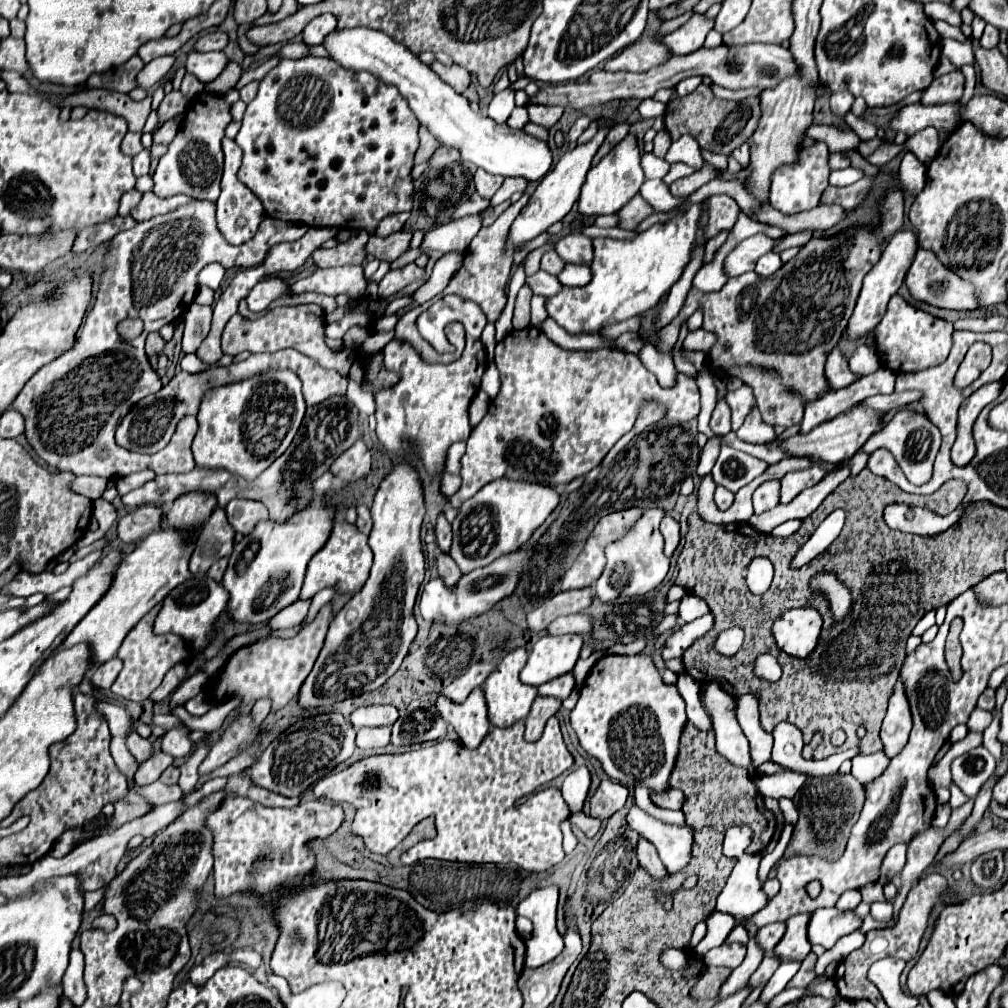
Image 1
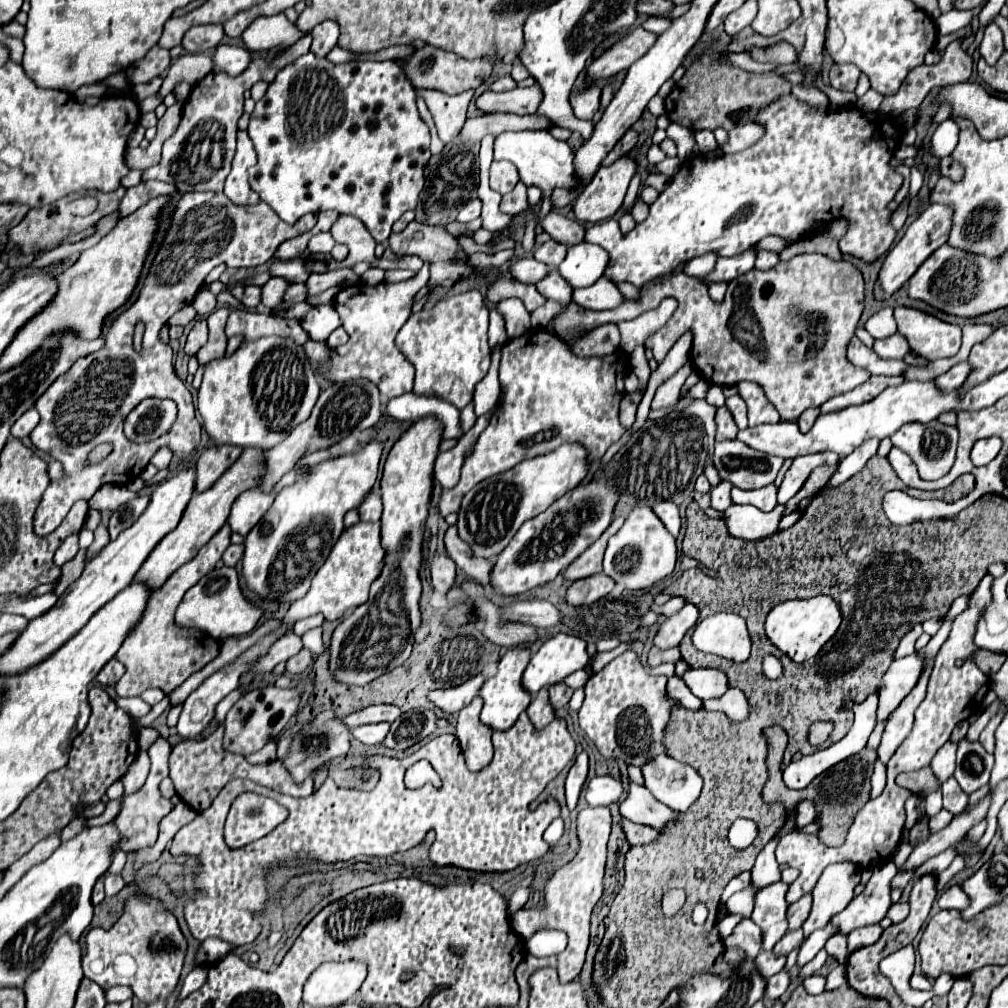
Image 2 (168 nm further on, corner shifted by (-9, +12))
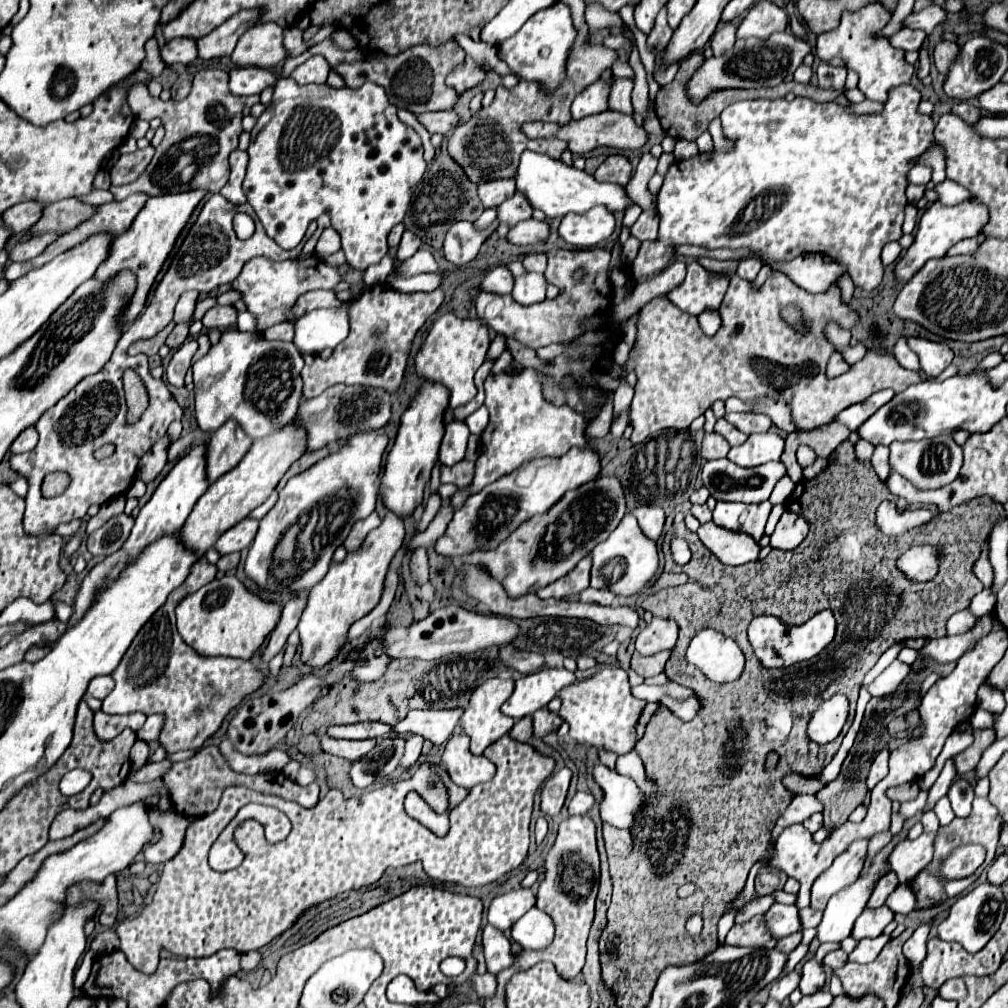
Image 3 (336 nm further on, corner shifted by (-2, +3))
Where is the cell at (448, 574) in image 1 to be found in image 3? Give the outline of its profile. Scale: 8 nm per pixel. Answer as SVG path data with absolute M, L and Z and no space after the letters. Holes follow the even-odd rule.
M505 645L499 651L503 663L507 663L509 667L513 667L515 671L527 675L527 673L535 673L539 671L539 667L545 665L545 657L539 653L529 653L529 651L517 651L511 645Z

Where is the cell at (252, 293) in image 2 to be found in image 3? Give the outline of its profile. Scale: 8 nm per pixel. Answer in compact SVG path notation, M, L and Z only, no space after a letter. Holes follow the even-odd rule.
M215 305L213 309L209 309L205 313L205 317L201 319L203 327L205 329L211 329L211 327L217 327L217 329L229 329L235 325L235 319L237 319L237 311L233 307L221 307L221 305Z

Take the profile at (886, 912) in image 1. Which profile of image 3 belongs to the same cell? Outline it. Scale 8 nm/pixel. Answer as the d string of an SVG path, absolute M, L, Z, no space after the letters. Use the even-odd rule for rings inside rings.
M899 885L899 887L889 895L889 899L886 900L885 904L895 914L908 914L915 906L915 896L911 895L909 885ZM901 895L903 895L903 897L901 897Z

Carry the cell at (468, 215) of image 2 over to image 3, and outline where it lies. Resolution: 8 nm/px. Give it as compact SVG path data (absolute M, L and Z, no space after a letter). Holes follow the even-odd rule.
M497 218L489 227L481 231L478 231L469 221L453 223L451 229L447 231L447 237L443 243L445 259L455 265L467 265L469 261L473 261L477 257L483 241L496 231L498 226Z

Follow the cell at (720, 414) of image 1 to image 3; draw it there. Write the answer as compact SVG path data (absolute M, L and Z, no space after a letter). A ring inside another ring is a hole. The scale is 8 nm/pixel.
M707 433L705 439L703 439L701 455L703 455L705 459L723 459L723 457L727 457L729 449L731 449L729 443L727 443L721 435L717 435L717 433Z

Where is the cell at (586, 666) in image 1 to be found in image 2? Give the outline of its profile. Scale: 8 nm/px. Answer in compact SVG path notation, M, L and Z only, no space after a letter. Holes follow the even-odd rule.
M578 670L578 672L570 674L564 682L566 682L570 688L580 688L580 686L586 684L586 680L588 680L588 672L586 672L586 670Z

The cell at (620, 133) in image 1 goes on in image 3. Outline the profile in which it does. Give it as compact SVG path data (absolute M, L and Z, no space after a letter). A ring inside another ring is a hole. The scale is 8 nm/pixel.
M611 155L595 171L595 179L607 181L607 183L617 183L617 185L625 187L631 179L631 163L621 155Z

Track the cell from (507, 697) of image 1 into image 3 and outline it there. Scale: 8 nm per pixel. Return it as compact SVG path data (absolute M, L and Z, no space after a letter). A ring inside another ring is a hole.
M495 677L495 679L489 679L489 681L485 681L483 685L479 685L477 689L473 689L473 693L471 693L471 699L469 699L469 705L467 705L467 709L465 709L465 713L461 715L461 719L459 719L459 725L461 725L461 729L463 729L463 733L471 739L471 753L473 755L481 755L483 753L483 749L487 749L491 743L495 743L497 739L501 739L505 733L509 733L509 729L513 727L513 719L511 717L505 717L499 709L501 709L501 705L509 699L509 695L511 695L511 691L513 691L513 679L499 679L499 677Z

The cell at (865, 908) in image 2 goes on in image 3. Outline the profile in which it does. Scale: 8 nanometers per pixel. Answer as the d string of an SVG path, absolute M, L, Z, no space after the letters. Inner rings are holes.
M883 905L879 909L865 909L859 919L855 921L855 927L853 927L853 937L855 939L875 939L883 933L883 929L893 921L893 911Z

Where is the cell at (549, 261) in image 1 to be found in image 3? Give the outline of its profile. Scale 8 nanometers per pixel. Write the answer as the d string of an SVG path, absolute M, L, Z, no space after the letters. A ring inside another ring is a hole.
M535 253L535 255L525 255L523 257L523 267L527 271L535 271L535 273L543 273L547 267L547 257L545 253Z

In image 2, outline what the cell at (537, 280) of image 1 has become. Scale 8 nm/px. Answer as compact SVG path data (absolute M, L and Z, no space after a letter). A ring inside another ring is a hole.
M524 256L518 258L516 262L512 262L512 276L518 282L526 282L526 284L536 284L540 282L540 278L544 278L550 272L550 266L538 262L534 256Z

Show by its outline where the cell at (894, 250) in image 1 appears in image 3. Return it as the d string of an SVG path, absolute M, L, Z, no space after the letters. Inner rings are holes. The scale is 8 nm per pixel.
M967 199L967 201L963 201L959 205L951 205L951 207L943 205L939 201L933 203L931 207L927 207L927 211L919 219L919 229L917 229L917 235L915 235L915 243L897 261L897 267L895 267L897 279L899 281L909 281L929 259L943 257L949 251L951 245L979 235L979 231L985 227L987 221L989 221L987 207L979 201L975 201L975 199Z

